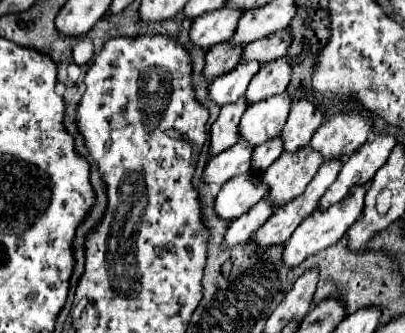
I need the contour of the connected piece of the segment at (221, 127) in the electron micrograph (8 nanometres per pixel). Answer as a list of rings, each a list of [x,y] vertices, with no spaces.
[[[242,96],[238,102],[228,104],[220,110],[218,120],[212,124],[210,130],[210,154],[216,156],[222,150],[234,146],[238,142],[238,124],[240,124],[240,116],[244,114],[248,102]]]

